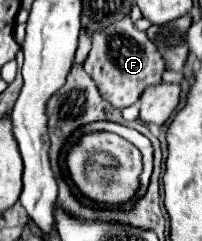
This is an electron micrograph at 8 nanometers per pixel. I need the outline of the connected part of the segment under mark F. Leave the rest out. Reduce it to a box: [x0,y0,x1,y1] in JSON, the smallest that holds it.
[83,16,165,108]

